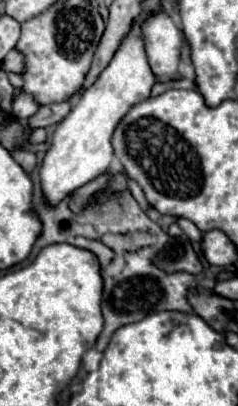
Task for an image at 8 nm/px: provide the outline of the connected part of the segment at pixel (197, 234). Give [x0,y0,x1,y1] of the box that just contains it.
[177,219,201,241]

